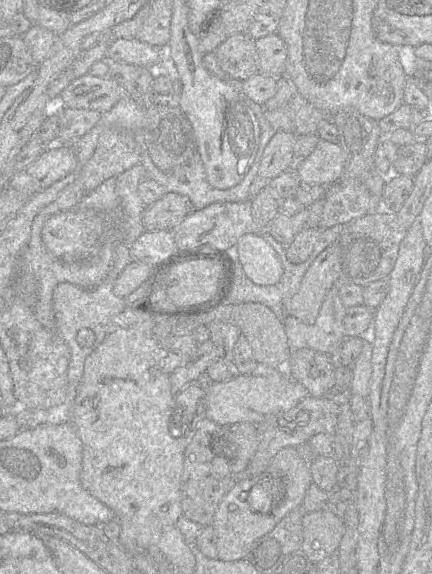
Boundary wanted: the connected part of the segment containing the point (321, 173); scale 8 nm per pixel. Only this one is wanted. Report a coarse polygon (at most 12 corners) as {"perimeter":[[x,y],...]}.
{"perimeter":[[320,138],[296,172],[305,186],[342,178],[345,153]]}

